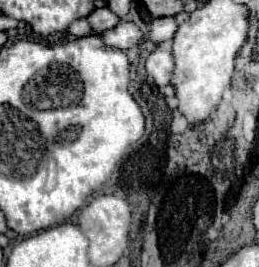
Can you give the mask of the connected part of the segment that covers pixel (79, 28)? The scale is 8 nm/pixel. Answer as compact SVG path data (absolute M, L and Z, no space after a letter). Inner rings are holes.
M86 18L73 22L70 27L68 27L68 33L74 35L74 37L84 37L84 35L96 34L90 27L89 23L86 23Z

